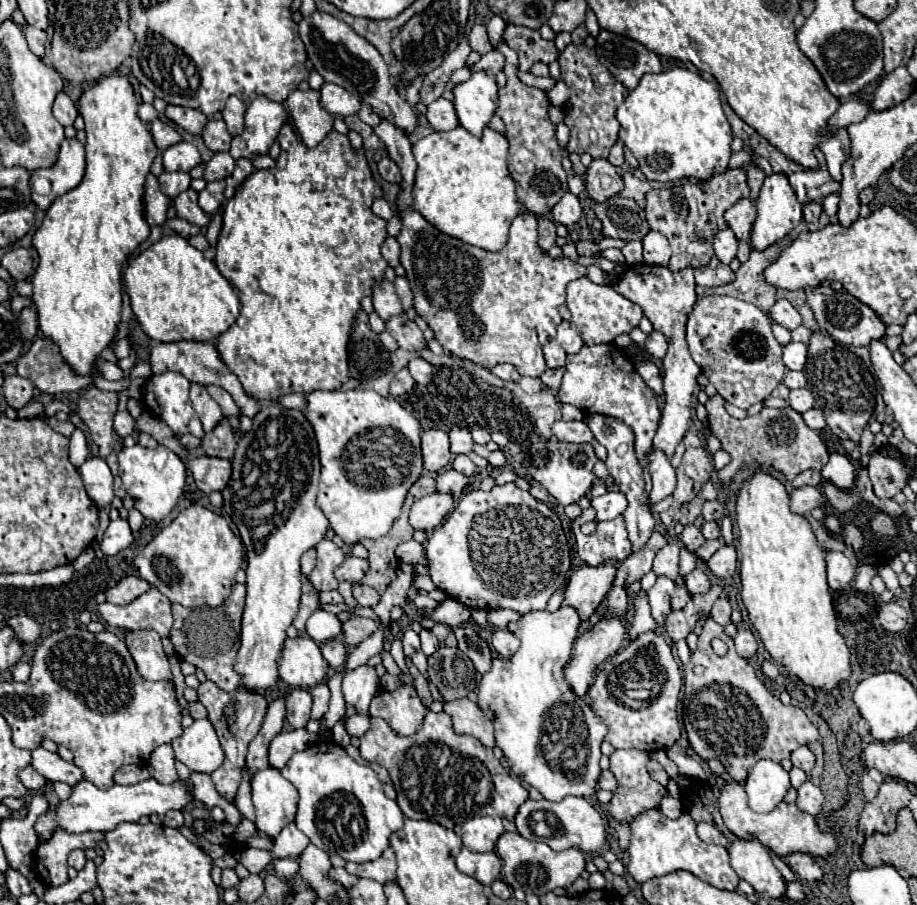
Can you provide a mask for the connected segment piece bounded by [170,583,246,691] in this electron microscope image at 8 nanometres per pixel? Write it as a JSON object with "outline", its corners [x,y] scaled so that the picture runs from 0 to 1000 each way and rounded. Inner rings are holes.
{"outline":[[[257,644],[253,649],[253,657],[238,671],[205,673],[198,669],[188,669],[190,693],[185,699],[185,708],[190,710],[194,726],[220,739],[222,746],[244,764],[255,764],[264,755],[264,748],[260,748],[260,741],[255,739],[255,726],[260,722],[260,699],[266,675],[266,657],[268,646]]]}

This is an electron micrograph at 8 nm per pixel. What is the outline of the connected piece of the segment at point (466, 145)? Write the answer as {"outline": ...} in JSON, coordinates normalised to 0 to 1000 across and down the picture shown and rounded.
{"outline":[[[499,138],[493,145],[473,145],[460,151],[449,160],[449,169],[456,180],[454,200],[449,207],[451,231],[460,235],[462,242],[469,244],[475,253],[491,262],[497,262],[530,277],[545,277],[554,266],[554,253],[558,242],[567,235],[567,227],[561,213],[561,200],[552,180],[554,154],[534,140],[528,143],[526,151],[517,151]]]}

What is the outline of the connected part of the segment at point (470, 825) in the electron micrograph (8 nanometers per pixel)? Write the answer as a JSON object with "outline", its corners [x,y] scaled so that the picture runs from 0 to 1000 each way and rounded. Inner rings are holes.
{"outline":[[[517,903],[504,912],[504,931],[513,940],[539,940],[543,925],[550,920],[545,903]]]}

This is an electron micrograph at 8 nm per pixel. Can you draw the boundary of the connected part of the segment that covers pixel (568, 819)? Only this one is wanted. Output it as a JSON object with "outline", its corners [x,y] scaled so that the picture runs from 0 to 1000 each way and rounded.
{"outline":[[[617,881],[613,883],[611,887],[602,887],[602,885],[595,885],[595,883],[589,883],[589,885],[571,885],[569,892],[565,894],[565,901],[563,901],[563,914],[565,914],[565,920],[571,925],[571,927],[589,927],[580,920],[578,916],[578,898],[585,896],[585,894],[591,894],[591,896],[600,896],[606,901],[609,909],[611,909],[611,920],[609,923],[602,923],[595,929],[595,934],[600,934],[604,940],[615,940],[615,938],[622,938],[622,936],[628,936],[637,943],[646,943],[646,940],[654,940],[656,934],[659,934],[659,927],[661,927],[661,916],[659,916],[659,907],[654,903],[654,898],[637,883],[637,881]]]}

